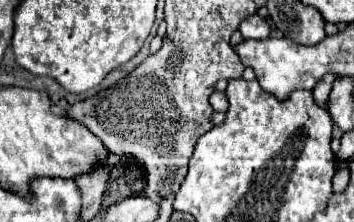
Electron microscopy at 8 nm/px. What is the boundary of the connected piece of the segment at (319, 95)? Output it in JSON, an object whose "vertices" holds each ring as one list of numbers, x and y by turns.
{"vertices":[[326,75,316,87,314,87,314,91,312,91,312,95,314,95,314,101,316,101,316,105,318,107,322,107,322,109,326,109,328,111,328,95,330,95,330,91,332,91,332,83,336,81,336,77,334,75]]}

